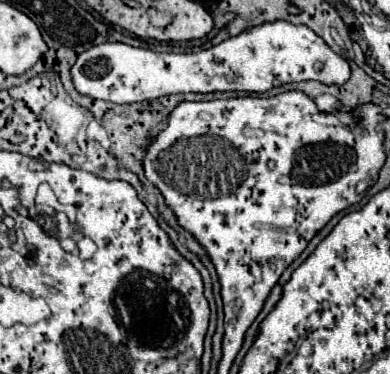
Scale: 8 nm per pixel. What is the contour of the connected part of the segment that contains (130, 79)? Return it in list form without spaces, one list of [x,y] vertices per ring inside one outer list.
[[[272,21],[250,27],[210,49],[197,49],[190,53],[150,51],[126,43],[94,45],[78,55],[70,75],[76,91],[82,95],[112,103],[136,103],[172,93],[266,93],[276,85],[306,79],[342,85],[350,77],[350,65],[310,27]]]

